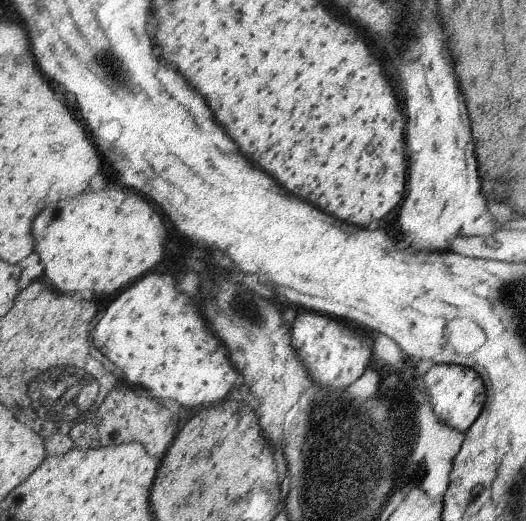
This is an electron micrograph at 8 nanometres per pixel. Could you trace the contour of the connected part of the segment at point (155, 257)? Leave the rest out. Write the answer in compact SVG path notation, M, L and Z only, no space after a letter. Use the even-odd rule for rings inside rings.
M106 187L102 191L89 189L80 197L60 201L56 207L48 207L42 217L36 219L34 235L38 241L36 252L46 265L45 279L54 288L63 294L75 296L90 290L96 297L100 297L110 296L132 285L160 263L164 255L166 229L158 211L138 193L124 187Z

